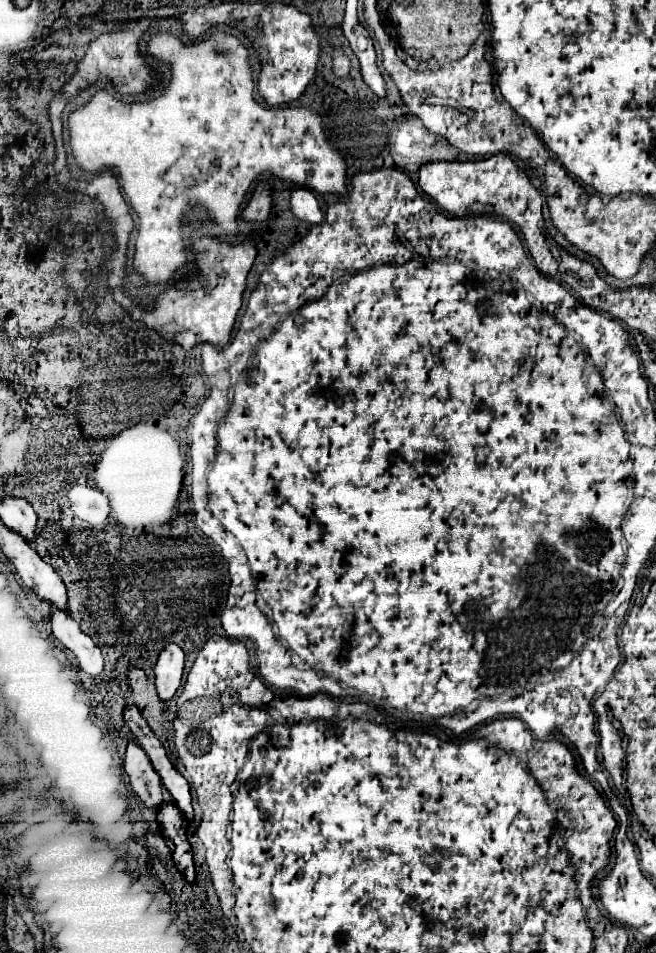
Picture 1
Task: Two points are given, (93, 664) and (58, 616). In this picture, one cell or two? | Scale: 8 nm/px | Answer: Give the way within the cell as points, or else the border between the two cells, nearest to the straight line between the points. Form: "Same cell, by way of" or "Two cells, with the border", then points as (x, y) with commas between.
Same cell, by way of (75, 639)

